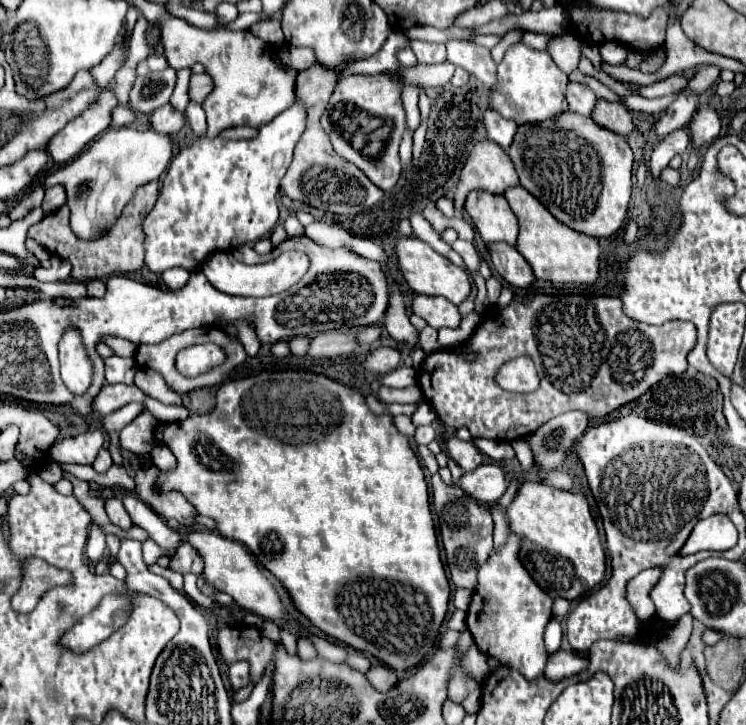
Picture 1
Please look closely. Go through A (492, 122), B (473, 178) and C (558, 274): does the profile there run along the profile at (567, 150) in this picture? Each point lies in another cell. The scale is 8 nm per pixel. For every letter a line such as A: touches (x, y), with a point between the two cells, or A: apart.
A: touches (513, 137)
B: touches (513, 166)
C: touches (554, 215)

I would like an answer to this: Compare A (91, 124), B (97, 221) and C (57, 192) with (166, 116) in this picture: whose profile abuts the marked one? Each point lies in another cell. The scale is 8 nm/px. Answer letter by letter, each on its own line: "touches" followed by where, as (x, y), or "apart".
A: apart
B: touches (161, 133)
C: apart

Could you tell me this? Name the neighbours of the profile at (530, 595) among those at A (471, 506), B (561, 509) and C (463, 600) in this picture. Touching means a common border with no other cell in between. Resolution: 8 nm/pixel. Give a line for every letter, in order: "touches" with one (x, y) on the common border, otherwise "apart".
A: touches (480, 569)
B: touches (526, 569)
C: touches (470, 601)

